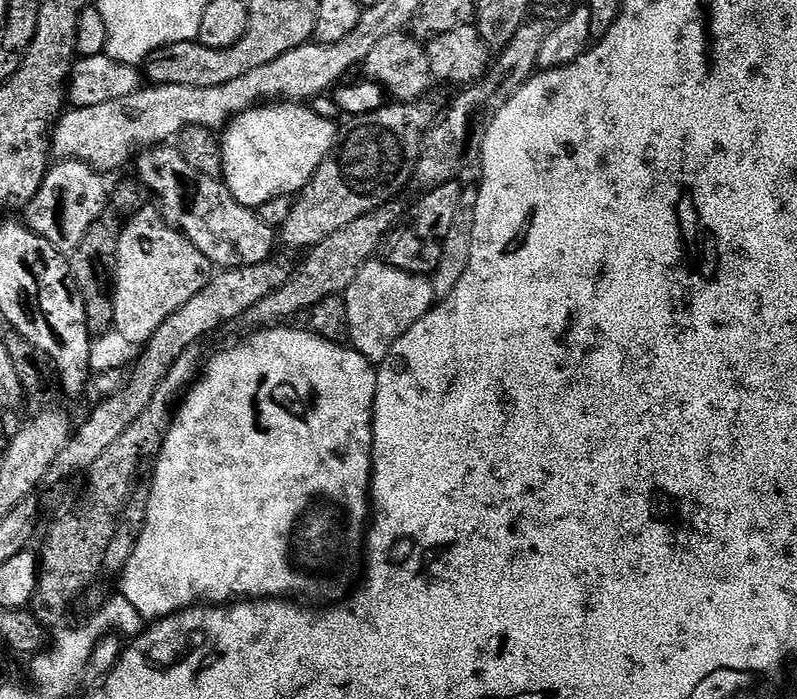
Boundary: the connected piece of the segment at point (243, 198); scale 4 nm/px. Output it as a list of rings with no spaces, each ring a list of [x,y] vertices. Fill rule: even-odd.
[[[264,102],[255,108],[249,108],[240,116],[232,117],[223,129],[219,141],[221,162],[223,164],[222,180],[230,194],[240,204],[253,210],[259,210],[264,203],[279,196],[291,197],[291,192],[299,193],[307,188],[312,175],[322,166],[322,162],[332,153],[338,143],[338,128],[327,116],[319,116],[311,107],[300,102]]]

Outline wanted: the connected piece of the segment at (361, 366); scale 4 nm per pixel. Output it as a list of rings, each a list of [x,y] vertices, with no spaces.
[[[292,326],[261,327],[241,344],[218,353],[212,361],[209,359],[175,409],[170,430],[164,435],[162,450],[154,460],[156,473],[152,476],[152,489],[148,492],[144,529],[140,536],[135,537],[133,554],[118,576],[119,595],[128,599],[130,606],[142,614],[145,622],[164,620],[167,616],[183,612],[185,608],[201,602],[212,606],[235,602],[241,598],[299,598],[304,602],[340,602],[349,591],[346,581],[336,579],[346,575],[355,566],[356,555],[359,552],[361,555],[370,527],[372,409],[376,406],[377,369],[371,360],[367,360],[351,346],[322,338],[307,327],[288,327]]]

